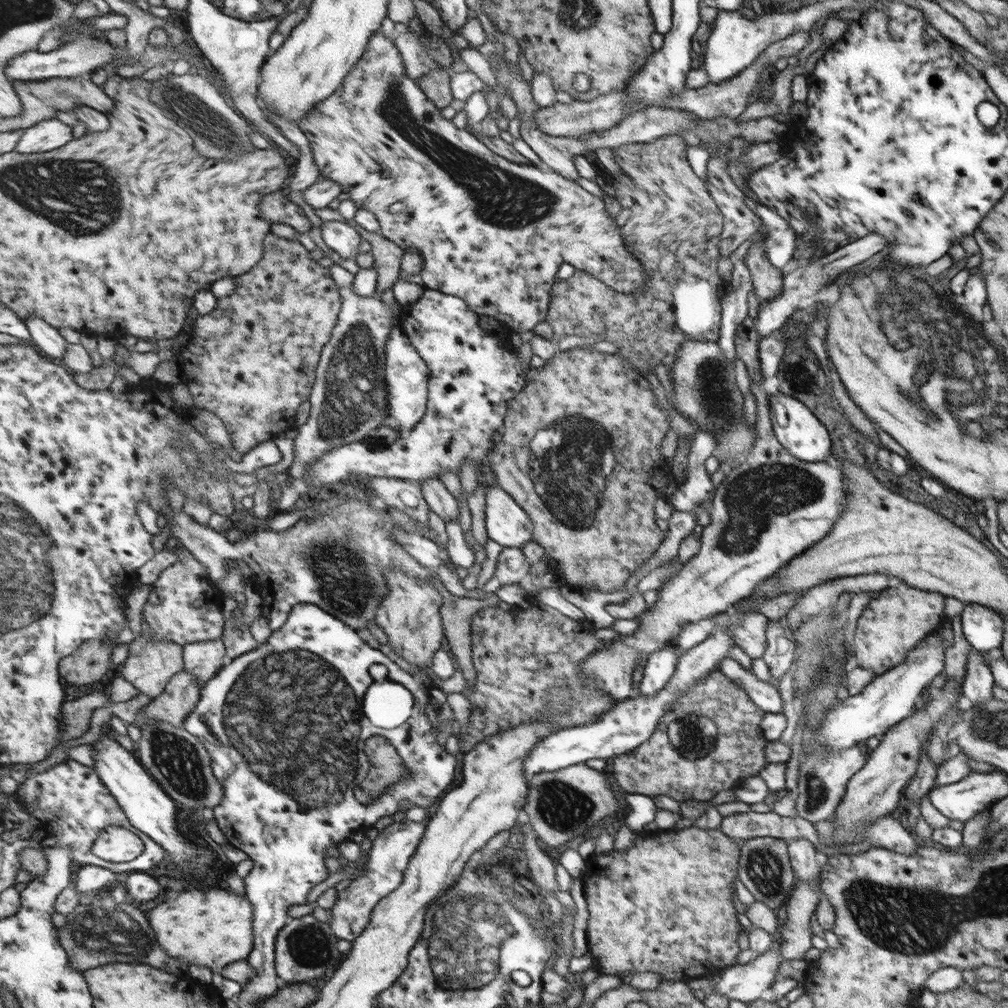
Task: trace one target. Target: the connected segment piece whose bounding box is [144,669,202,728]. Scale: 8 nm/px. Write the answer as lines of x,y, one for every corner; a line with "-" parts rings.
188,669
174,676
165,694
152,700
144,708
145,717
157,721
171,722
184,728
185,720
196,710
201,702
200,680

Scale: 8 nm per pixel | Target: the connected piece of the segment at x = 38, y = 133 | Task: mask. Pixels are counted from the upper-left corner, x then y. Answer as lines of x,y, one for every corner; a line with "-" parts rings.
54,117
28,128
16,151
23,154
46,153
63,148
75,139
74,128

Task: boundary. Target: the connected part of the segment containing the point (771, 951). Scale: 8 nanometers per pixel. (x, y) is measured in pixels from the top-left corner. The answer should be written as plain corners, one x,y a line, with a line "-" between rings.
774,941
764,953
760,953
754,961
729,969
718,971
711,975
713,990
724,994
731,1000
749,1003
760,998
764,990
771,988
771,984
780,977
778,966
783,961
779,953
779,941

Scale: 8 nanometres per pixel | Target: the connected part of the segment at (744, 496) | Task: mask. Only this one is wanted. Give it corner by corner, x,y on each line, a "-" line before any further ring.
746,317
738,326
735,332
735,349
737,352
737,358
742,360
744,364
746,364
749,376
751,381
755,381
756,383
753,385
752,391
756,395
756,404
758,414
760,414
758,418
758,422
755,424
755,445
752,447
751,452
745,456
745,458
734,467
724,478
724,480
717,486
715,489
715,494
711,499
711,521
708,526
703,528
700,539
700,550
696,553
696,556
693,556
688,562
685,562
682,565
682,568
679,570
677,575
673,576
673,579
670,579
658,592
656,603
654,606
650,607
646,611
644,611
638,617
638,626
635,627
634,634
629,636
618,636
616,640
608,641
608,646
602,650
602,652
597,652
593,654
593,657
590,658
590,662
584,662
582,664
582,674
585,676
586,683
592,687
592,689
598,689
598,691
604,691
604,693
608,693
610,697
614,698
614,701
624,700
624,698
628,698
630,694
632,694
632,672
634,672
634,668
638,666
638,662
640,662
640,656
646,656
646,654
653,655
657,651
660,651
666,642
670,642
678,638
680,635
680,627
682,624
687,623
708,623
710,619
712,619
715,614
727,612
733,606
733,603
737,603
741,601
743,598
749,597
754,588
760,582
768,579
769,577
773,577
774,574
778,572
782,566
785,566
789,561
792,561
794,557
797,557
801,553
804,553
806,549
809,549
812,545
816,545
817,542
820,542
830,534
833,530
834,524
837,522
837,518
841,517
841,512
845,509
847,505
847,484
845,483
845,474
843,474
841,466
840,467
832,467
826,463
826,461
822,462
804,462
802,459
796,458
793,454
790,454
789,451
785,449
781,445
781,441
776,437
776,432
773,430
773,416
772,416
772,399
770,396
766,394
766,391
763,388
763,381
761,376
761,361
758,356
758,337
760,336
757,331
757,320
752,317

